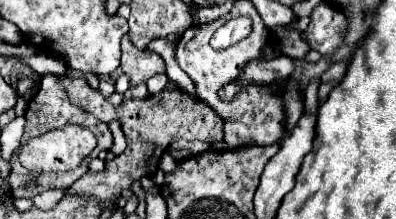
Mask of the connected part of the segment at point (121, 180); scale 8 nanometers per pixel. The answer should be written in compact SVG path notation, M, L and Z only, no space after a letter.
M60 75L60 83L64 87L64 91L68 93L70 101L92 113L96 119L100 121L118 121L128 147L119 156L105 164L102 173L86 173L84 177L80 177L70 189L68 193L72 195L96 195L96 199L100 199L102 203L112 199L112 197L120 197L122 191L130 189L134 181L138 181L142 175L152 175L158 167L160 157L166 153L170 139L174 137L184 137L184 139L200 139L200 141L222 141L224 135L224 121L218 117L218 113L208 107L204 101L188 95L186 91L160 91L156 95L148 95L146 99L130 99L130 103L120 103L120 105L112 105L99 90L92 89L84 79L80 77L70 77L70 75Z

